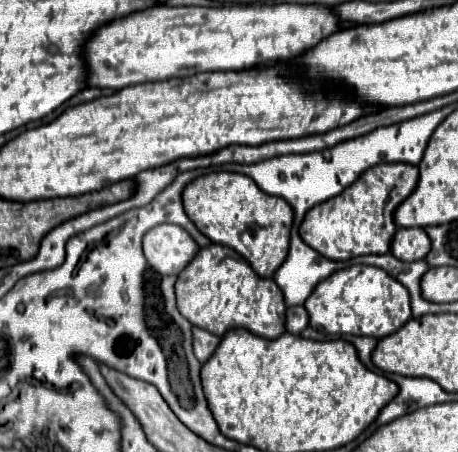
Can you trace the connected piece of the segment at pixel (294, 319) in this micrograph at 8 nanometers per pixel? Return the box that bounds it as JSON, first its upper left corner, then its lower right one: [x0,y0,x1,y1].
[286,305,308,335]

